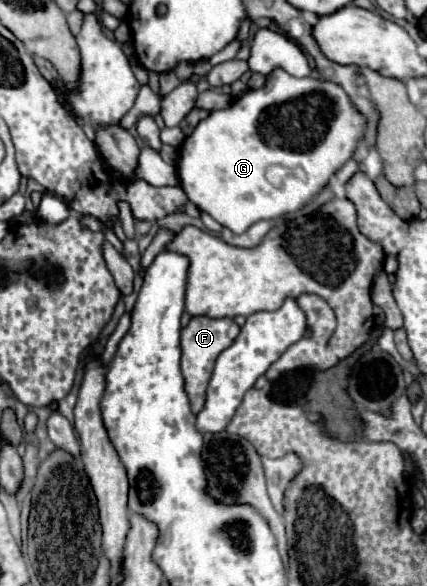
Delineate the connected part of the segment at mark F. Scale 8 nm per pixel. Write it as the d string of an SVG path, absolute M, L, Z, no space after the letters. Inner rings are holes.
M193 316L185 328L181 328L181 372L185 378L185 392L191 402L193 414L199 414L205 404L205 390L209 378L213 374L213 366L217 356L231 346L237 338L239 326L233 318L209 318L209 316Z

